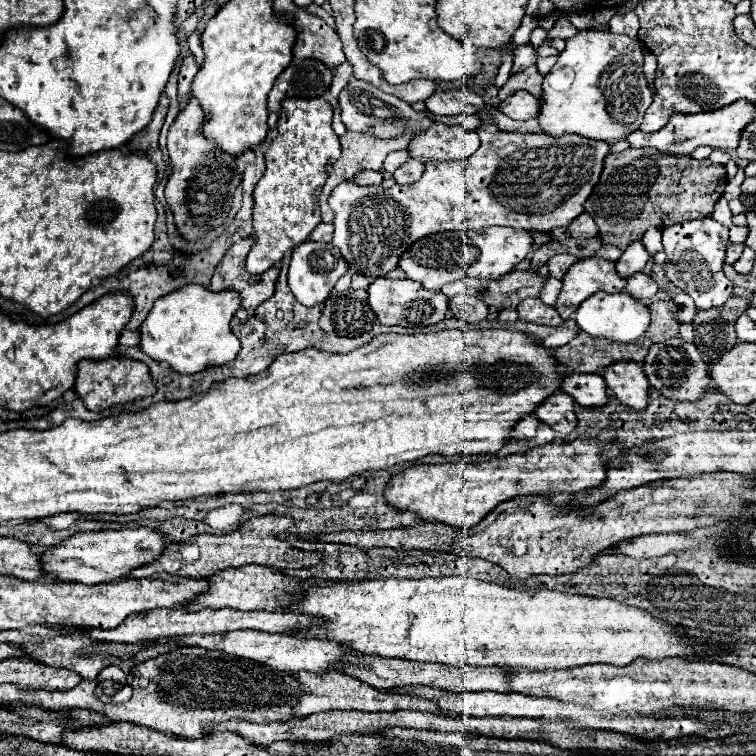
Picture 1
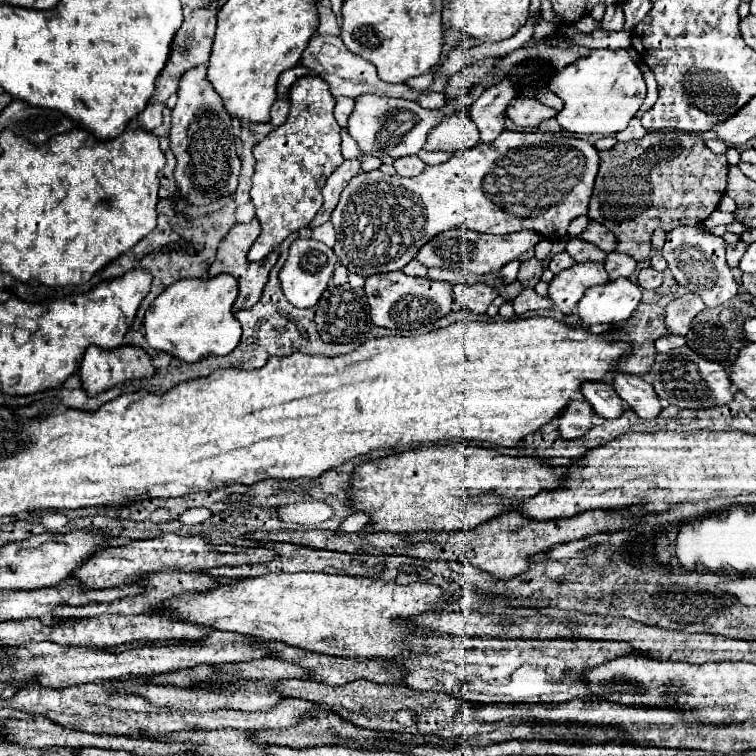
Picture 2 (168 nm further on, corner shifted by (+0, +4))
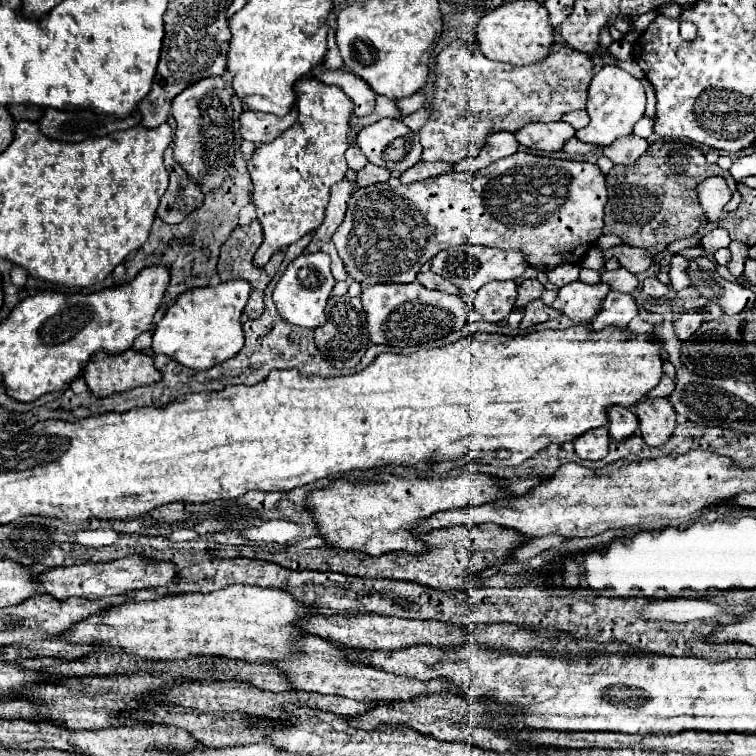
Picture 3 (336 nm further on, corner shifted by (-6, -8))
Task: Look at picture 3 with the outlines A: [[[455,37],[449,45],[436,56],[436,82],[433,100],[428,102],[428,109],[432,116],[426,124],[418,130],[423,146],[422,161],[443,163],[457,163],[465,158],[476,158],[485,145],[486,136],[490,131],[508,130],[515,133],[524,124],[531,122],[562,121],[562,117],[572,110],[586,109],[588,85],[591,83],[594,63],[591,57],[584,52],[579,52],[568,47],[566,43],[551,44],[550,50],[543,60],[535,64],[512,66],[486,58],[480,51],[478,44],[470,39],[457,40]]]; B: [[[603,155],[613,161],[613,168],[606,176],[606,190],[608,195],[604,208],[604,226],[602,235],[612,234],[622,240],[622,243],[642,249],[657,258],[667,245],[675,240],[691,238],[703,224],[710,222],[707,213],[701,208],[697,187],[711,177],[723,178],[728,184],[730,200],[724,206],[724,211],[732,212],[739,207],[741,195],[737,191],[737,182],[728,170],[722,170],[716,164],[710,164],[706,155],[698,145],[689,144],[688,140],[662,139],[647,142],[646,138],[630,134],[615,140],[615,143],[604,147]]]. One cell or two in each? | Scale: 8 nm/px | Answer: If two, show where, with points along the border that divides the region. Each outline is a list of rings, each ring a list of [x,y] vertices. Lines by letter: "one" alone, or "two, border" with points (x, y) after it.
A: one
B: two, border (649, 144), (646, 150), (632, 163), (619, 163), (615, 165)

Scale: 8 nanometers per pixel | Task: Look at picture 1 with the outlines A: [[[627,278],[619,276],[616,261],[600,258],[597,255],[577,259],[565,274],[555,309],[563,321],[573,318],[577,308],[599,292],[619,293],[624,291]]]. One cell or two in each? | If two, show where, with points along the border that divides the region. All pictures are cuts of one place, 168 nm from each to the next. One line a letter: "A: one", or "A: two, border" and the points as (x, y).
A: one

